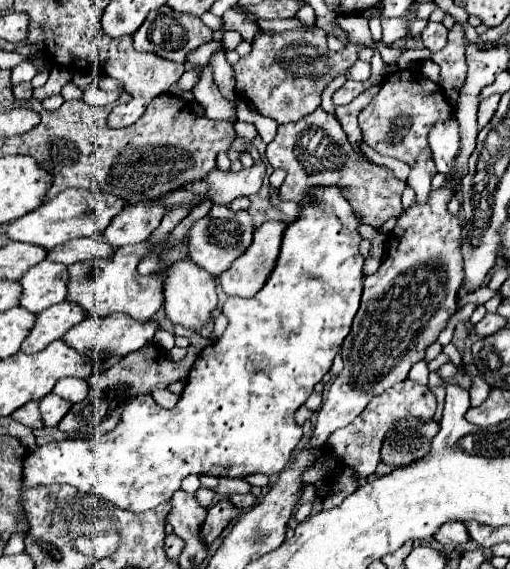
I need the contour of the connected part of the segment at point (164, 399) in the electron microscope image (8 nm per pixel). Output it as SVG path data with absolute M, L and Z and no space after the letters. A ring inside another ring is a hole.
M168 389L154 391L154 393L152 393L152 397L154 397L154 401L156 401L158 405L162 405L162 407L166 407L166 409L172 409L172 407L176 405L176 401L178 401L178 395L170 393Z

